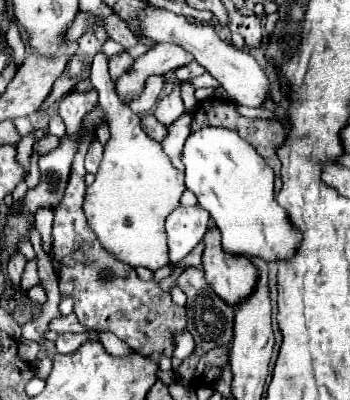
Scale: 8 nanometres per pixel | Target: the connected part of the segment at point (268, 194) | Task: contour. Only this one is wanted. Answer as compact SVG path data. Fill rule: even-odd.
M204 126L190 132L184 142L180 160L184 164L186 188L196 194L198 204L214 218L216 226L222 232L222 246L226 248L226 252L244 254L248 258L262 256L262 260L266 262L282 262L296 252L296 246L300 244L300 232L288 222L284 208L280 208L274 198L274 172L268 168L262 156L258 156L258 152L254 152L254 148L246 144L246 140L242 140L234 130Z

